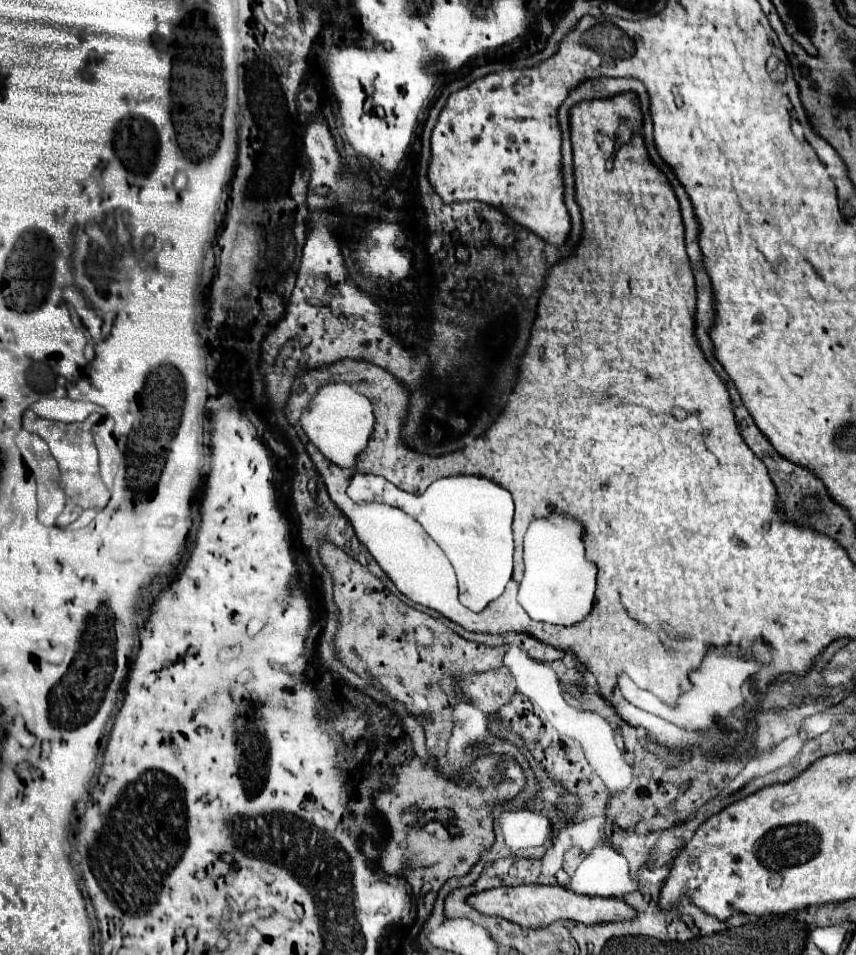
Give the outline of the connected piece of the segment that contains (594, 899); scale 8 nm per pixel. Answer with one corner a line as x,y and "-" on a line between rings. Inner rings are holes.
510,886
510,888
492,888
466,898
466,902
488,916
500,916
508,922
514,922
524,928
542,928
550,926
556,920
576,920
584,924
600,924
612,920
628,920
634,916
634,910
618,898
600,898
600,896
580,896
562,886

